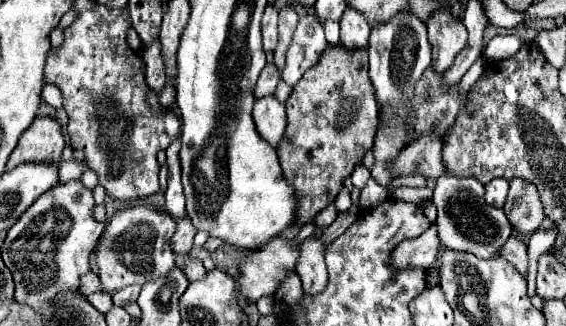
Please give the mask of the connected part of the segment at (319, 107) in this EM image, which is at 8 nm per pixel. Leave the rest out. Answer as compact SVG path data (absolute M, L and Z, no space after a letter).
M330 44L322 52L318 64L312 66L294 86L290 98L286 100L286 116L288 116L288 126L280 144L276 146L276 152L282 164L284 178L294 188L294 196L296 196L294 224L300 228L304 224L314 222L316 214L334 202L336 194L344 184L344 178L348 178L354 166L362 162L364 152L368 152L373 147L379 125L379 110L374 88L368 76L366 48L348 50L342 44L336 46Z

